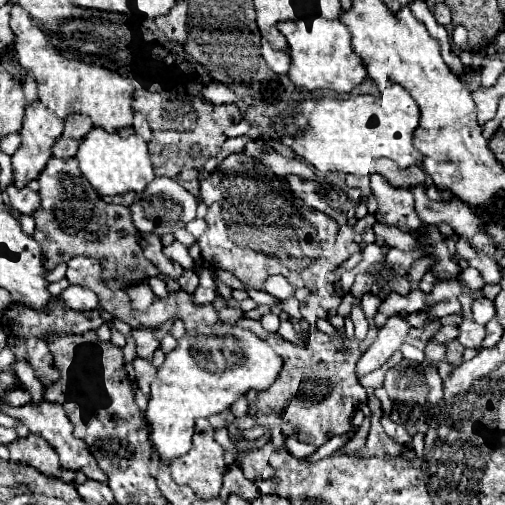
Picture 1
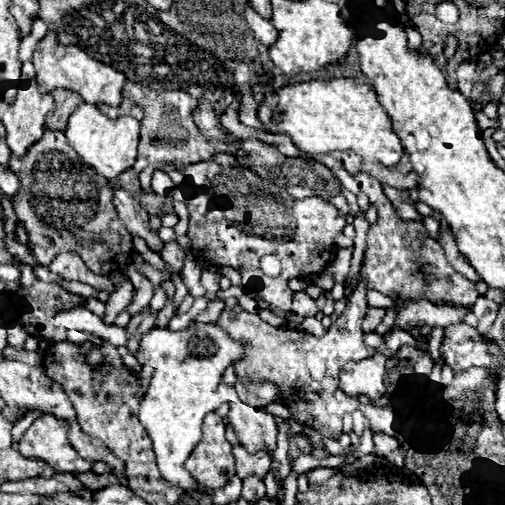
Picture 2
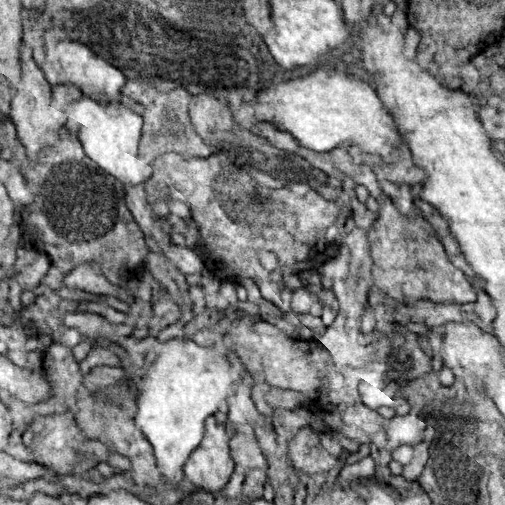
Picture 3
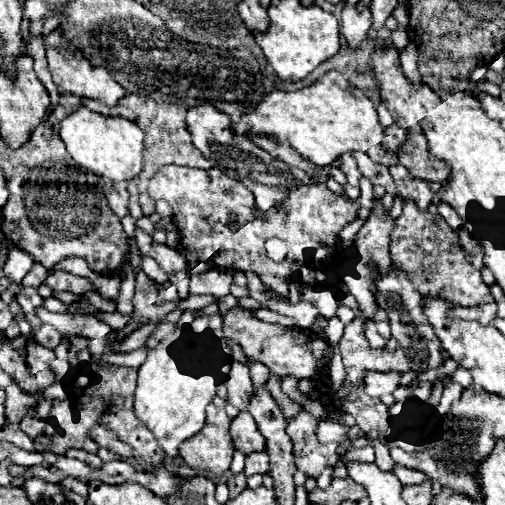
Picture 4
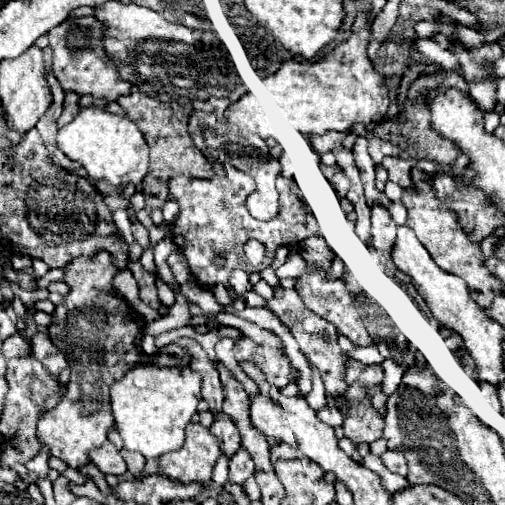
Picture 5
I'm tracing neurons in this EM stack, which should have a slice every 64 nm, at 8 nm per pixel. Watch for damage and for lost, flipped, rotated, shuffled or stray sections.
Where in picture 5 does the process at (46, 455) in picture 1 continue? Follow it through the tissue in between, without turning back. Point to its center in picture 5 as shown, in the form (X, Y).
(82, 421)

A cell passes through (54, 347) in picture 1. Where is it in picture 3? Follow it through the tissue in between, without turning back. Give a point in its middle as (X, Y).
(111, 423)

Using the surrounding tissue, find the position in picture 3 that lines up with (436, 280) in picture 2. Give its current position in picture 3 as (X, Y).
(437, 277)

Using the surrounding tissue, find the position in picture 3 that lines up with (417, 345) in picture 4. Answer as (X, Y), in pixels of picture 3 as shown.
(399, 344)

